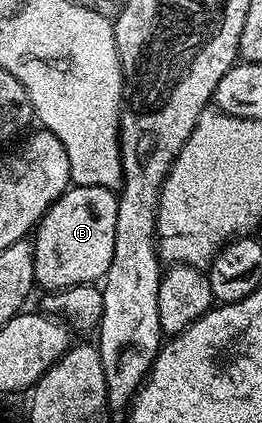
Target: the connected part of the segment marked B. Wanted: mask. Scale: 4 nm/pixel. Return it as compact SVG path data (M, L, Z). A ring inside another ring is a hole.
M73 185L61 194L35 226L33 242L34 282L42 290L66 289L72 285L91 285L100 282L111 267L111 255L115 255L115 219L118 194L107 187Z

